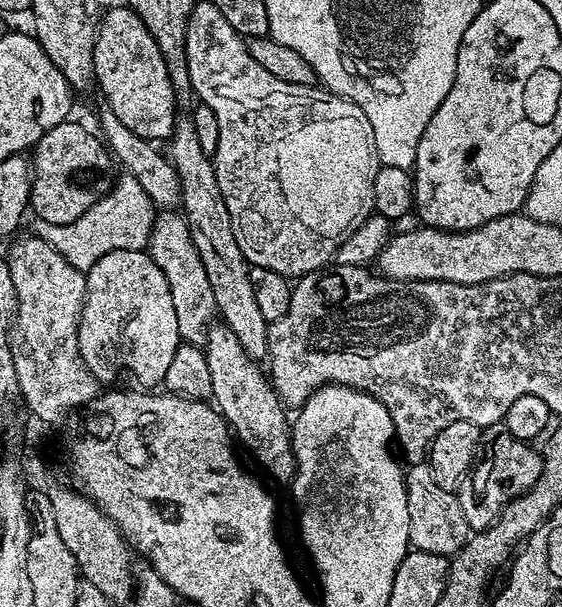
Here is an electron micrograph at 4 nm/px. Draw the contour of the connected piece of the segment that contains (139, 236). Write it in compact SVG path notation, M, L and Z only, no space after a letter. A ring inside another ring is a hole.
M121 174L116 177L113 189L102 200L96 200L83 218L75 218L73 224L41 224L39 232L71 266L88 273L89 268L95 266L103 254L111 254L111 250L148 249L154 219L155 207L146 190L133 176Z

